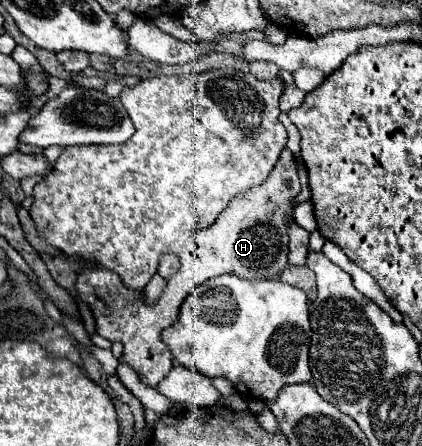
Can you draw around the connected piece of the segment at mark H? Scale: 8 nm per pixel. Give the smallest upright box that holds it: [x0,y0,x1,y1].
[78,148,300,388]

